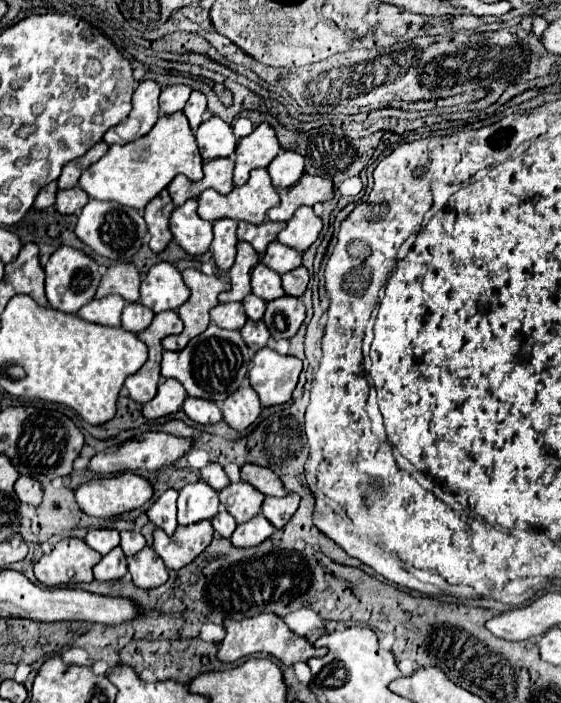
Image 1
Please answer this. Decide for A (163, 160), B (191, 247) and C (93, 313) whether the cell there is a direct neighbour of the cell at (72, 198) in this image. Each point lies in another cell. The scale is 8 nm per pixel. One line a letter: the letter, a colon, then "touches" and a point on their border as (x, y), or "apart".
A: touches (84, 191)
B: apart
C: apart

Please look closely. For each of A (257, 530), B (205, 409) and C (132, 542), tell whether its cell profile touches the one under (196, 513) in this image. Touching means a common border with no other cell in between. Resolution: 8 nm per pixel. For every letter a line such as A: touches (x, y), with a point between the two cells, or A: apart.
A: apart
B: apart
C: apart

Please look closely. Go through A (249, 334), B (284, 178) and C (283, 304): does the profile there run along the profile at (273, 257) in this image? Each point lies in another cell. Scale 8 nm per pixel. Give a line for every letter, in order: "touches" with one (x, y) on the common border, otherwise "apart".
A: apart
B: apart
C: apart

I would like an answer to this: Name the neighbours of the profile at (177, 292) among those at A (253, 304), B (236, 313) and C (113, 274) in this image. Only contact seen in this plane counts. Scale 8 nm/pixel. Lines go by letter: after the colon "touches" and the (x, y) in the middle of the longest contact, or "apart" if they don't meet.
A: apart
B: apart
C: touches (139, 288)

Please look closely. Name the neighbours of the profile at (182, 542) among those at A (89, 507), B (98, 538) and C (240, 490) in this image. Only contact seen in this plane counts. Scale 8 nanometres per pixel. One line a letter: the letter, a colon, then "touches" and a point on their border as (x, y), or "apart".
A: apart
B: apart
C: apart

